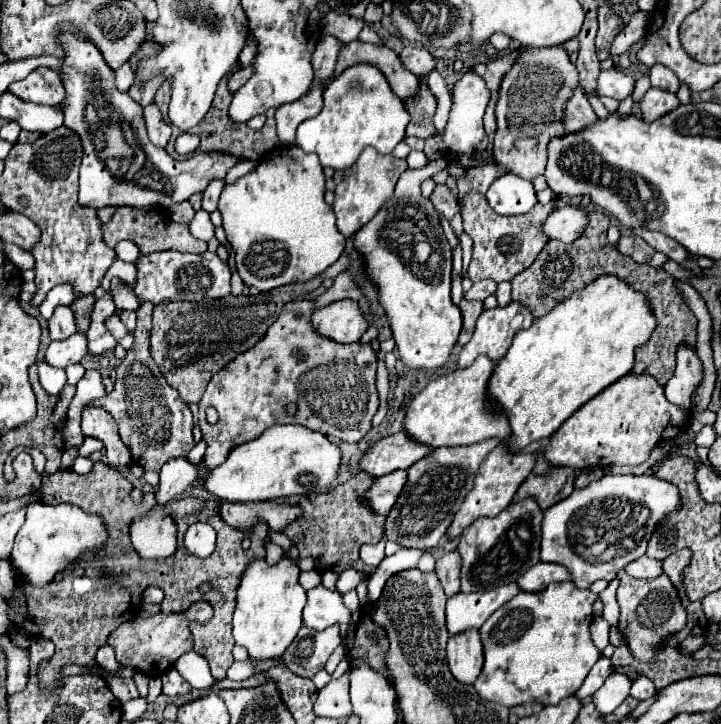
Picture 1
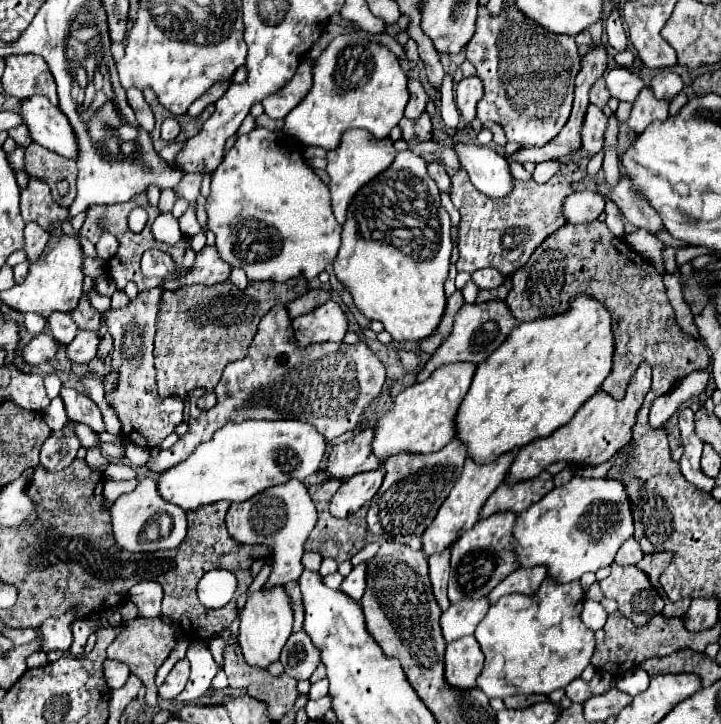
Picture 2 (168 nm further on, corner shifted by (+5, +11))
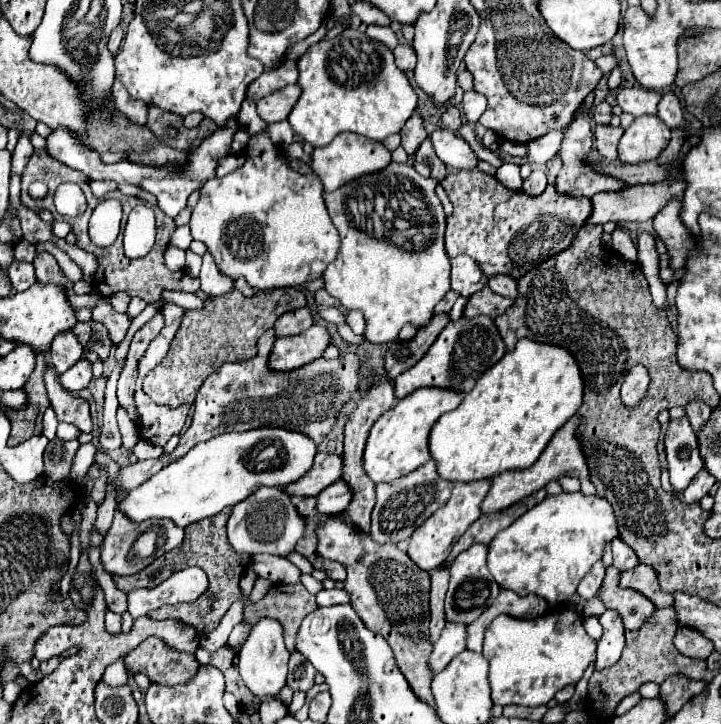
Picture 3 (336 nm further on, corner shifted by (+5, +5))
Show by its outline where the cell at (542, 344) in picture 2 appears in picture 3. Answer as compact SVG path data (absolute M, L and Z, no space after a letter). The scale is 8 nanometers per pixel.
M522 338L518 346L502 356L502 362L488 370L478 378L478 386L464 396L460 406L448 414L444 414L428 436L428 448L432 460L436 460L436 468L440 478L448 482L474 482L484 478L494 478L508 470L526 470L530 468L556 430L576 414L582 404L582 378L578 374L578 364L568 350L560 346L544 346L540 342L532 342Z

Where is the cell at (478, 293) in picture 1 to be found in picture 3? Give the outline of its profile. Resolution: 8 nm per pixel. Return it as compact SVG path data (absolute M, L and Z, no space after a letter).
M494 276L490 278L488 282L488 288L500 296L510 296L510 298L516 298L518 296L518 282L510 276Z

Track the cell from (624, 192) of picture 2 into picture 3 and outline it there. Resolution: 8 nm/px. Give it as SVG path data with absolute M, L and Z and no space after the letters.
M590 94L584 102L584 112L570 124L566 136L564 136L564 142L562 142L562 148L560 148L560 156L564 160L564 166L562 170L558 172L556 176L556 184L554 188L558 190L558 194L570 194L570 196L586 196L586 198L592 198L594 194L598 192L610 192L610 190L620 190L624 188L626 184L612 178L612 176L604 176L604 174L598 174L594 172L584 160L592 148L592 130L590 130L590 116L588 116L588 108L592 108L592 102L594 102L594 94Z

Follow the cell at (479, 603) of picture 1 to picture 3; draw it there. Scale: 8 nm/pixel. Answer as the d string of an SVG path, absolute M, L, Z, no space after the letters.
M448 622L438 638L438 642L432 648L432 654L428 658L428 666L432 674L442 672L450 660L460 654L466 648L466 626Z

